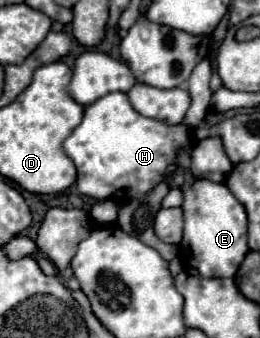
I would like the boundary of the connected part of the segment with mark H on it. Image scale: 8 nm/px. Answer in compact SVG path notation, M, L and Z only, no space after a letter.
M107 93L85 107L83 121L65 139L63 149L77 167L79 193L97 201L115 199L117 203L125 203L127 199L141 199L153 191L157 183L165 181L171 163L179 169L175 173L175 183L181 183L181 171L191 165L191 149L195 141L193 127L183 123L169 125L143 117L131 107L127 93Z

